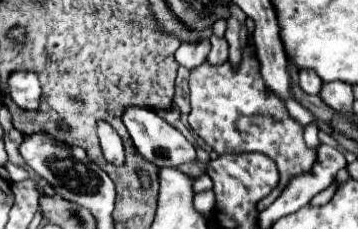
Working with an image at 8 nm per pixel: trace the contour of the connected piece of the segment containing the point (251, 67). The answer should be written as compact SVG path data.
M250 35L248 45L244 49L244 57L238 67L232 63L210 65L208 61L190 71L190 105L192 111L188 115L190 127L218 153L250 153L258 151L274 159L278 165L280 181L268 197L258 203L258 211L264 211L288 185L290 177L310 171L316 161L316 149L308 149L304 141L304 127L298 121L292 121L284 99L276 97L276 93L268 91L264 79L260 77L260 63L256 61L256 45Z

